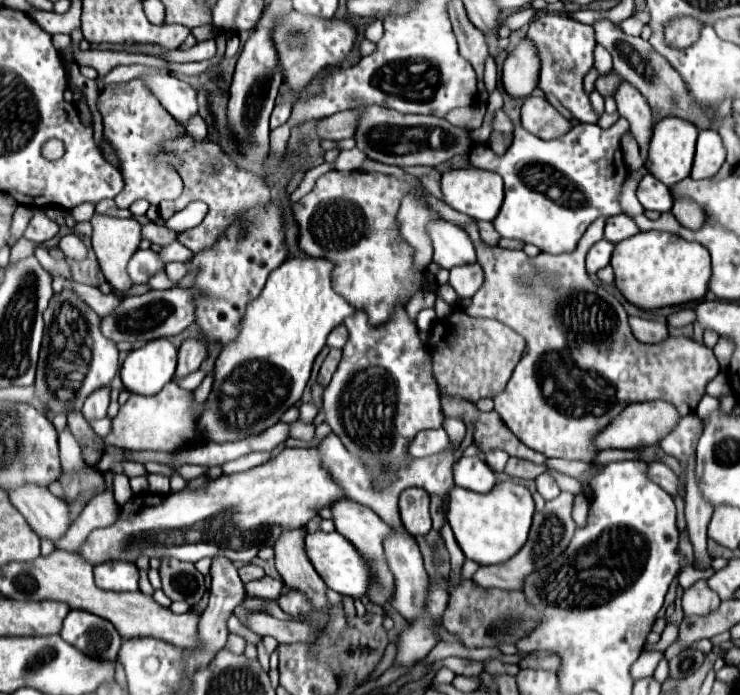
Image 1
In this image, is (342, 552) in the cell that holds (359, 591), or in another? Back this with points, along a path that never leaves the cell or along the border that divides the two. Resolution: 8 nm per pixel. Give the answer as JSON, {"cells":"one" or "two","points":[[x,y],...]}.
{"cells":"one","points":[[347,576]]}

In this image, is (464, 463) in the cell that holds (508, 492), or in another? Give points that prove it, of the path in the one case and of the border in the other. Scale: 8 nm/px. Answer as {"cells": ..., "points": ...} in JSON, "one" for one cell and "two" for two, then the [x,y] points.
{"cells":"two","points":[[454,486],[483,494],[492,491],[493,487],[498,483]]}

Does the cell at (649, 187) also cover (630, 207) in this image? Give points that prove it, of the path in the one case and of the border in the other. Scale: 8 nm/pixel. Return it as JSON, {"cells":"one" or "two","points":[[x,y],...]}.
{"cells":"two","points":[[640,182],[639,187],[637,189],[637,199],[639,199],[639,203],[643,205],[643,209],[646,210]]}

